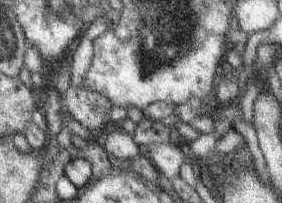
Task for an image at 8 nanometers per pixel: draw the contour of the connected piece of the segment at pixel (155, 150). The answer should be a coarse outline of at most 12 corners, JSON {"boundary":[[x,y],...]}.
{"boundary":[[150,143],[142,154],[169,180],[186,161],[185,148]]}

